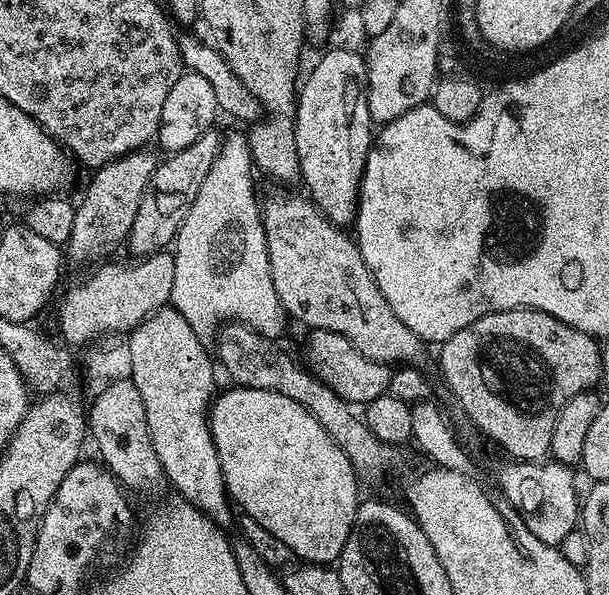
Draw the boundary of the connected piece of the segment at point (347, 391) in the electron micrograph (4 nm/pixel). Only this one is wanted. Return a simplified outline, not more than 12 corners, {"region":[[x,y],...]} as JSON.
{"region":[[313,329],[309,371],[351,406],[387,395],[391,369]]}

